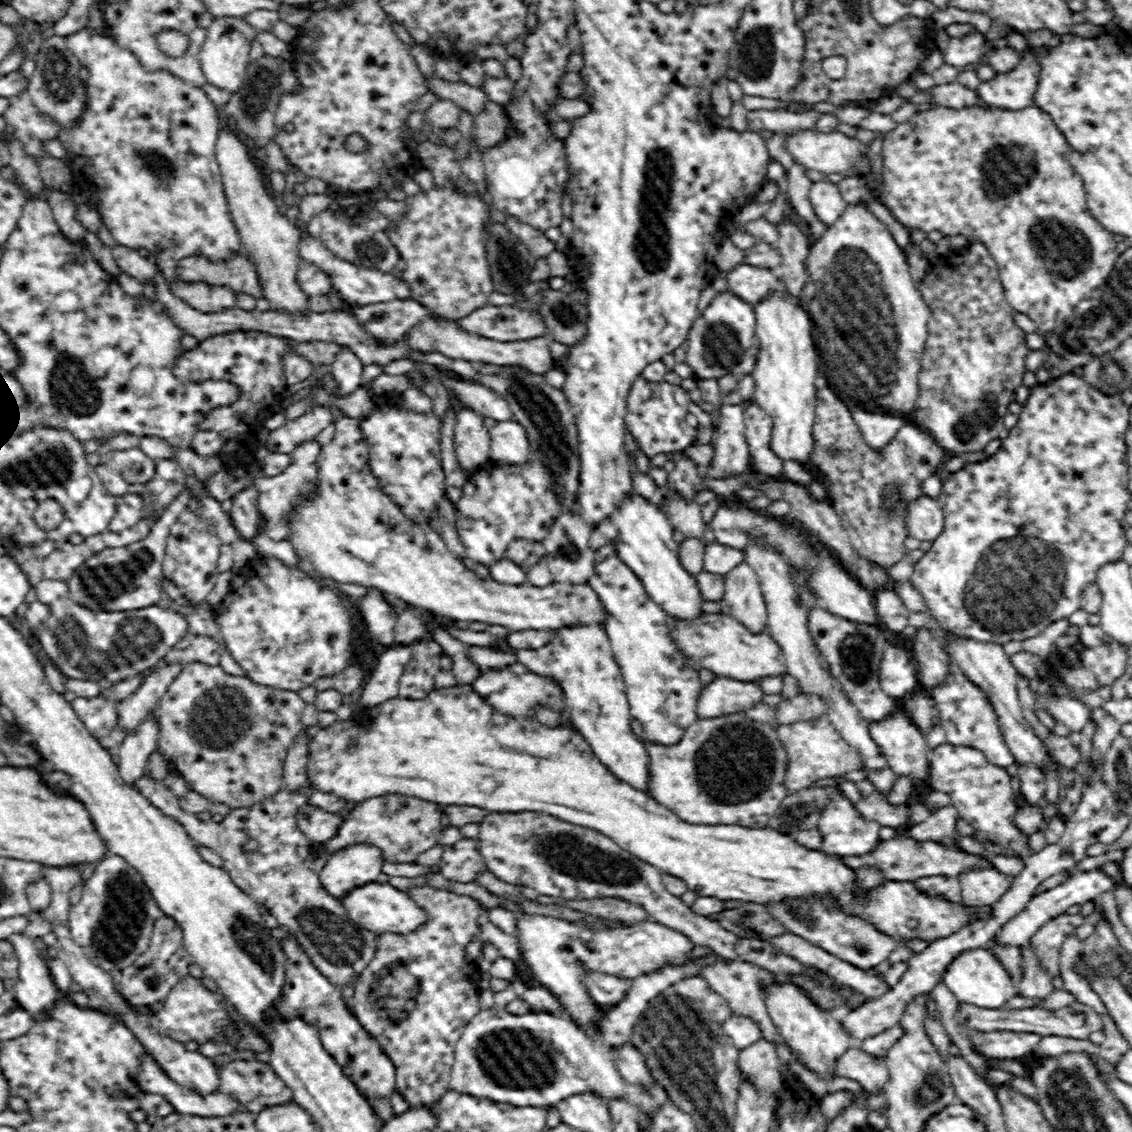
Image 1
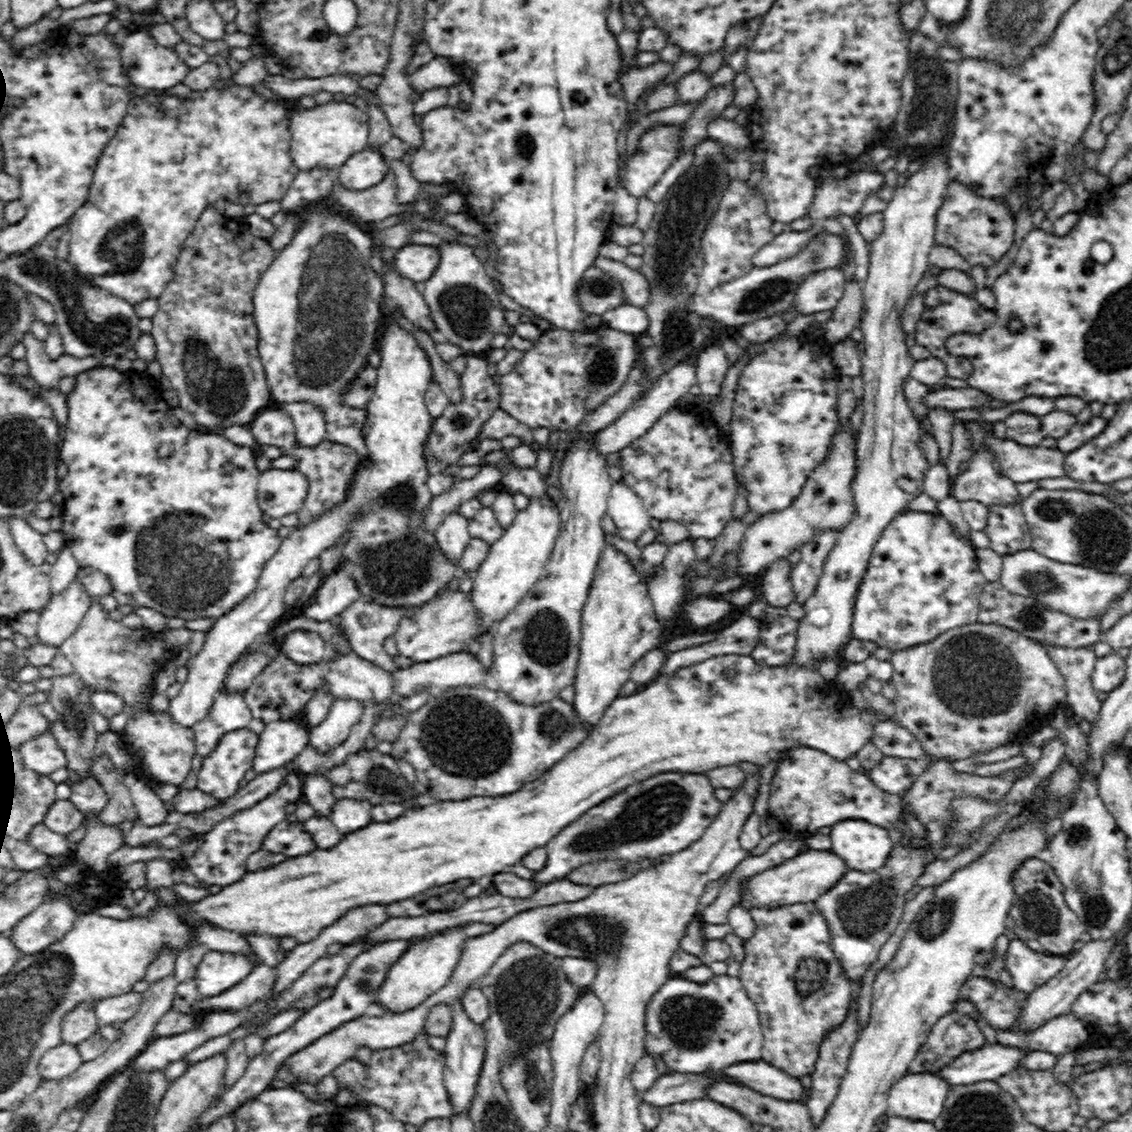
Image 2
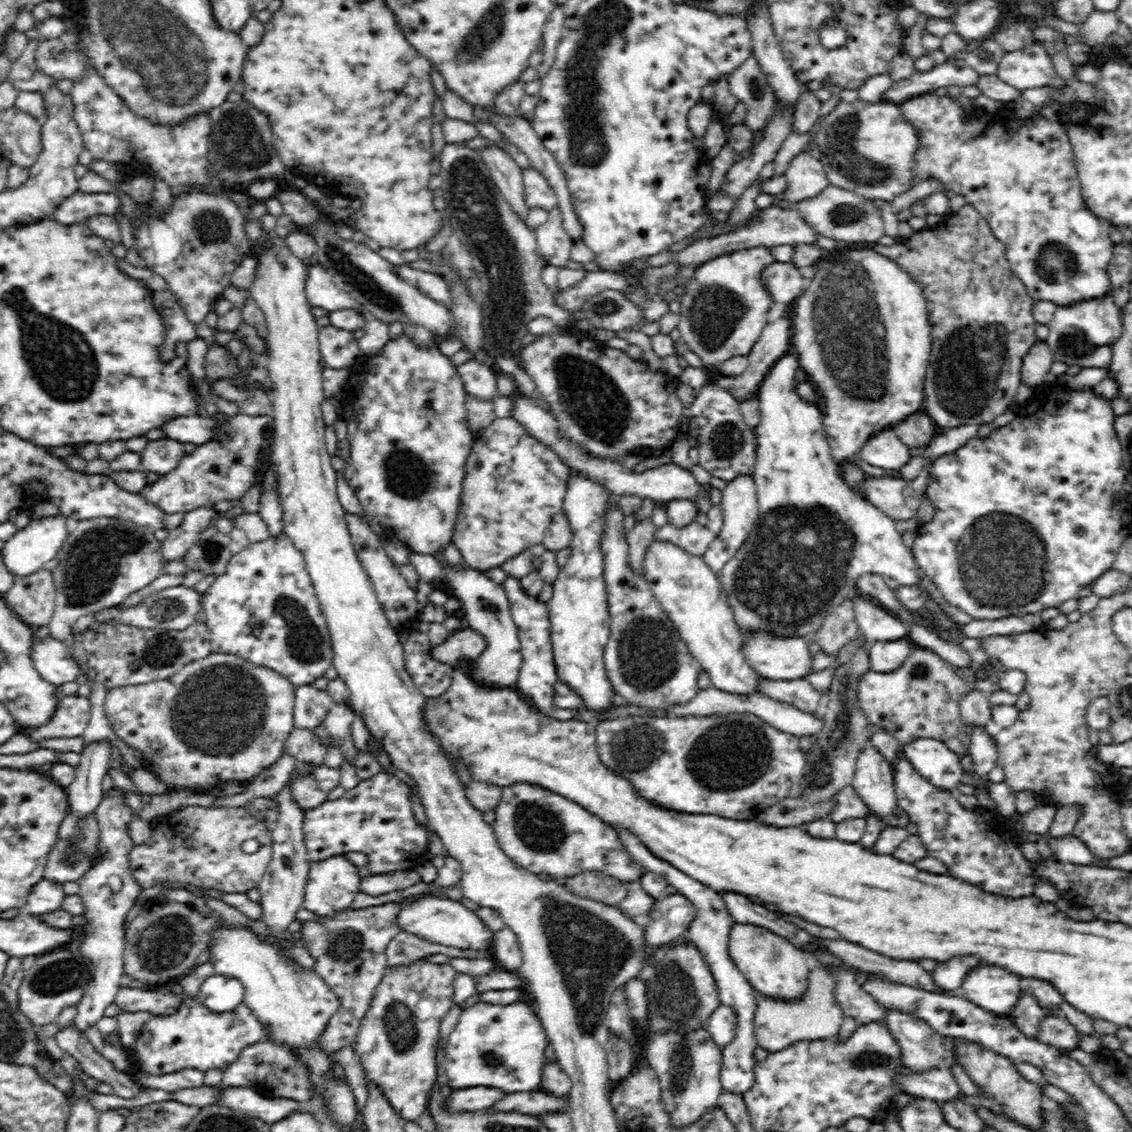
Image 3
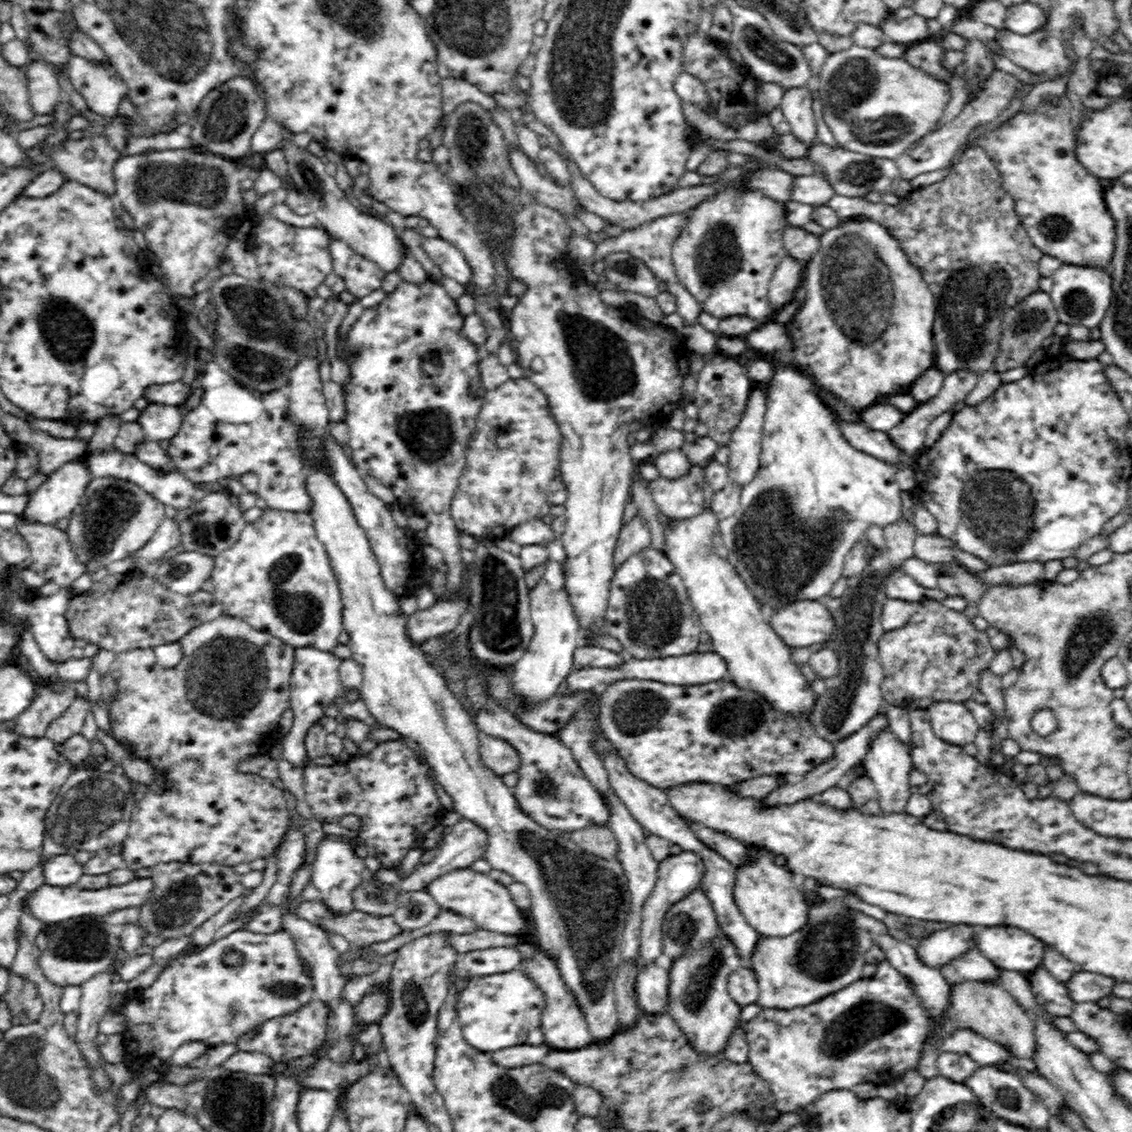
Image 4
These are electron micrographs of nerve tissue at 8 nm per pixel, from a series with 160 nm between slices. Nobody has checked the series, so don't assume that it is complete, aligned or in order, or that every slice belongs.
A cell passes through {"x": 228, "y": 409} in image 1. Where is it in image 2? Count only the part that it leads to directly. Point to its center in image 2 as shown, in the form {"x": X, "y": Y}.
{"x": 945, "y": 313}

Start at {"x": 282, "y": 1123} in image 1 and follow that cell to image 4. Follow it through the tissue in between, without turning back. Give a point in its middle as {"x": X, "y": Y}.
{"x": 316, "y": 1107}

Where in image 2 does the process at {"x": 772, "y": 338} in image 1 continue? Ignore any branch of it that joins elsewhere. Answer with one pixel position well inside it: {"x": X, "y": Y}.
{"x": 393, "y": 563}

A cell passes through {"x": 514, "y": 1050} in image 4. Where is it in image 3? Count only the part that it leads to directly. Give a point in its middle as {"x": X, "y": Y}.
{"x": 478, "y": 1098}

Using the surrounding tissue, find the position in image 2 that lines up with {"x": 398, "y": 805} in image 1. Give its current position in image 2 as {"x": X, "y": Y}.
{"x": 801, "y": 773}

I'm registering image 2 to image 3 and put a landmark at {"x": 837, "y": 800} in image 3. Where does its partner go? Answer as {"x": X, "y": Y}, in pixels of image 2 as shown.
{"x": 362, "y": 782}

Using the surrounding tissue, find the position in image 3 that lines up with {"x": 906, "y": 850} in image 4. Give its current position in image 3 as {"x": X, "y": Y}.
{"x": 895, "y": 887}

